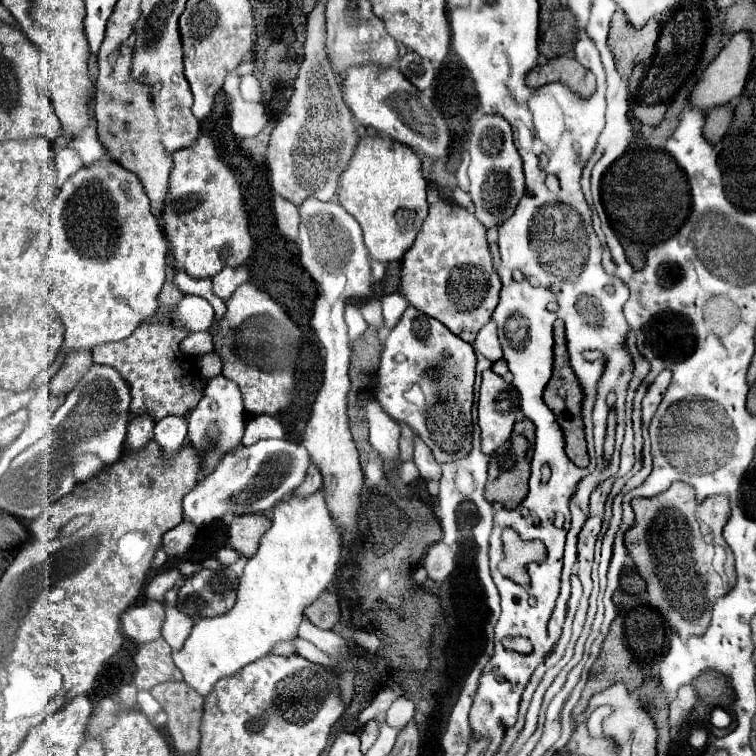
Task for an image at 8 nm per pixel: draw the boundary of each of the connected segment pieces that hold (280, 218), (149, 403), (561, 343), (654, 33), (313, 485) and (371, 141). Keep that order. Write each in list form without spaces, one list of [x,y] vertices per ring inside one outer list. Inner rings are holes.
[[[276,196],[274,198],[274,214],[276,214],[276,226],[278,226],[278,230],[288,240],[296,240],[296,236],[298,236],[298,224],[300,224],[300,216],[298,216],[296,204],[292,204],[290,200],[286,200],[282,196]]]
[[[166,254],[166,282],[158,296],[160,308],[158,312],[144,320],[128,338],[96,346],[92,350],[94,362],[100,366],[110,366],[128,382],[130,386],[130,418],[136,416],[152,416],[154,422],[160,422],[166,416],[186,416],[200,402],[206,384],[200,378],[198,364],[194,356],[180,352],[180,342],[188,336],[186,330],[172,326],[172,310],[186,296],[174,284],[174,260],[172,254]]]
[[[556,320],[554,322],[554,372],[550,382],[546,384],[544,390],[544,404],[554,412],[554,416],[558,418],[558,424],[562,428],[564,434],[564,442],[566,442],[566,454],[568,458],[580,466],[586,468],[590,458],[586,452],[586,440],[584,440],[584,426],[582,426],[582,418],[580,418],[580,402],[582,402],[582,390],[580,384],[574,376],[574,372],[570,370],[570,362],[568,362],[568,352],[566,352],[566,338],[564,338],[564,322]]]
[[[614,12],[610,20],[610,32],[608,32],[608,46],[614,54],[616,68],[622,72],[632,70],[632,66],[640,62],[650,62],[656,52],[658,42],[658,22],[648,22],[642,30],[634,30],[626,18],[622,18],[622,12]]]
[[[310,466],[310,468],[308,468],[308,474],[306,474],[306,480],[294,490],[294,496],[306,498],[306,496],[314,494],[318,488],[322,488],[322,476],[318,474],[318,468]]]
[[[364,136],[358,142],[348,168],[340,178],[338,194],[346,212],[358,220],[370,256],[382,264],[404,256],[428,214],[426,180],[418,154],[388,136]]]

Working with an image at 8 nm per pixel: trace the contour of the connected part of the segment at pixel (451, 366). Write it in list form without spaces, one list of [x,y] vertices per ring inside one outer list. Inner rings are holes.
[[[412,306],[406,308],[402,320],[390,330],[382,358],[380,358],[380,370],[378,370],[378,386],[376,386],[376,398],[386,414],[394,418],[396,422],[408,424],[432,450],[436,462],[452,462],[458,458],[464,458],[472,448],[472,386],[474,386],[474,368],[476,368],[476,354],[472,344],[464,342],[456,334],[452,334],[442,322],[432,320],[430,316],[412,310]],[[418,386],[424,394],[426,408],[416,408],[412,402],[406,400],[406,392]]]

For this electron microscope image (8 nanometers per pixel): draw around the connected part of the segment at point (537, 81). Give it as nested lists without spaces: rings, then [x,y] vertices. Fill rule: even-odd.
[[[556,56],[542,66],[534,66],[526,74],[526,84],[530,88],[544,86],[548,82],[564,82],[580,96],[590,96],[596,90],[596,78],[590,70],[578,64],[572,56]]]

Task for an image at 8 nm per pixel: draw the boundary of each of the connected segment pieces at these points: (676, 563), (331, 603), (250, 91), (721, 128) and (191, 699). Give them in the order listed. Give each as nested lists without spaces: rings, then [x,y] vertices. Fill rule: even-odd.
[[[674,482],[654,498],[634,498],[632,510],[634,526],[626,530],[624,546],[646,582],[648,602],[684,642],[690,636],[702,636],[710,626],[714,602],[736,586],[734,556],[722,538],[722,528],[730,518],[728,496],[696,502],[690,486]]]
[[[326,590],[326,594],[322,594],[308,610],[306,610],[306,618],[322,628],[322,630],[332,630],[334,624],[340,620],[340,606],[338,606],[338,596],[330,590]]]
[[[246,74],[242,76],[242,84],[240,84],[240,90],[242,90],[242,98],[248,100],[248,102],[262,102],[262,86],[260,82],[252,76],[252,74]]]
[[[730,104],[718,106],[718,108],[710,110],[710,112],[706,114],[704,138],[706,138],[710,144],[720,142],[720,138],[724,136],[724,132],[726,132],[728,126],[730,126],[730,120],[732,120],[732,106],[730,106]]]
[[[164,682],[154,686],[150,694],[162,704],[164,712],[168,714],[166,728],[172,738],[172,746],[182,754],[196,752],[200,742],[198,728],[204,698],[186,686],[186,682]]]

